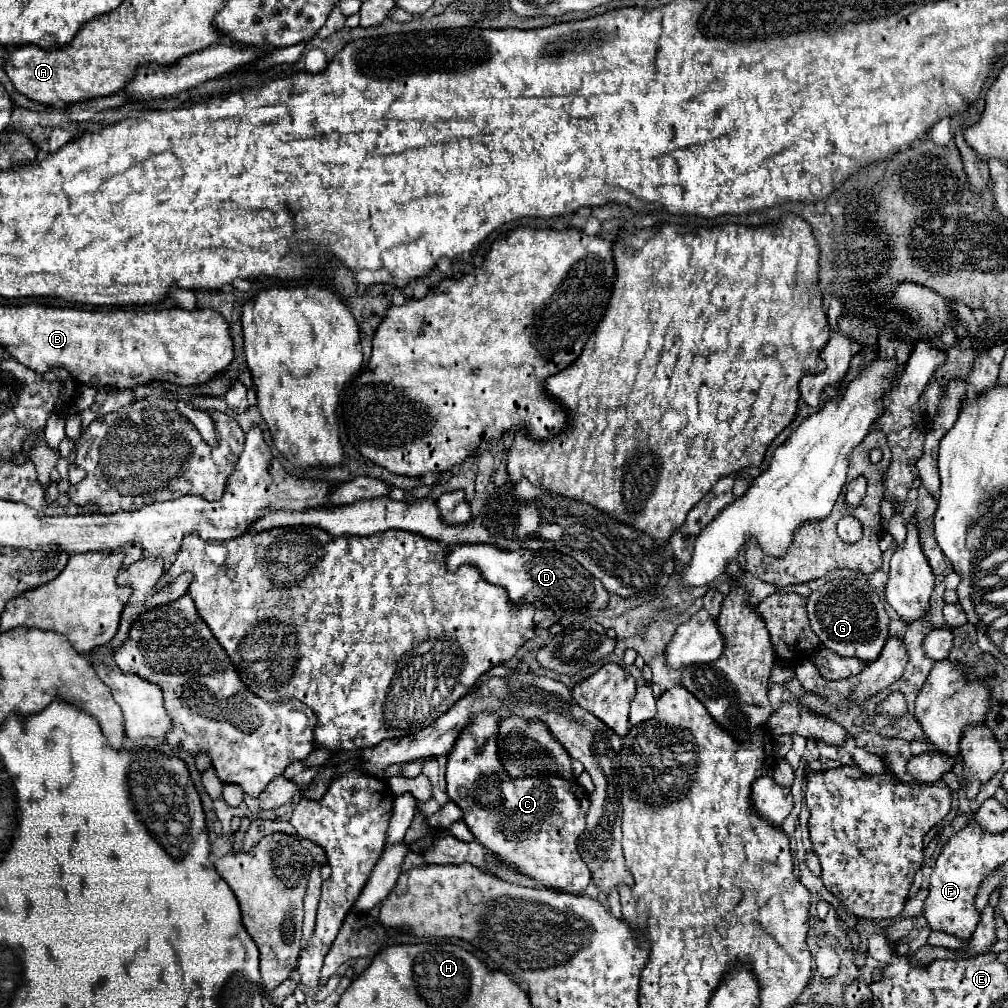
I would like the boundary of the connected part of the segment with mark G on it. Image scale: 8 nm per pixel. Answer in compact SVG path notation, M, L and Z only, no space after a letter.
M832 572L826 584L812 590L812 594L808 596L806 610L810 626L820 638L820 642L840 656L854 656L864 662L874 662L890 636L890 618L884 600L872 588L872 578L864 572Z

